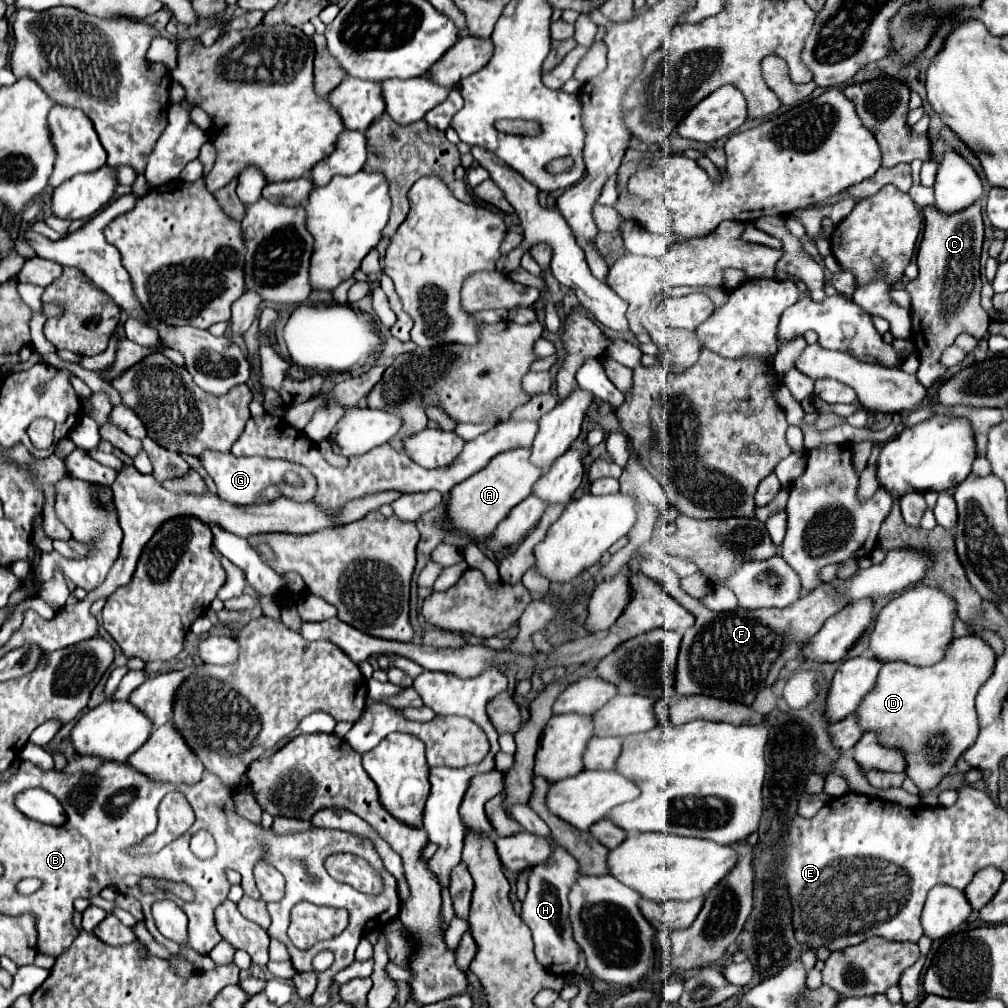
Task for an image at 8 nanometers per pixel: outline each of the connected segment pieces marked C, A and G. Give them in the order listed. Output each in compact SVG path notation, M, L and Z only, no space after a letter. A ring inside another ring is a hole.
M981 204L969 206L967 212L943 218L943 214L933 208L925 208L925 232L917 252L919 276L911 280L905 290L911 296L911 318L913 330L911 338L919 354L917 380L931 388L937 384L947 366L941 364L941 354L947 346L955 342L961 332L979 334L987 332L989 316L979 304L981 296L981 278L979 278L979 256L983 246L983 220Z
M513 448L507 452L501 452L491 458L491 462L465 478L461 484L457 484L451 494L451 506L447 514L451 516L457 534L465 534L469 538L487 536L491 534L497 524L511 512L513 506L523 502L531 492L535 482L543 476L543 470L529 460L531 448Z
M205 450L203 456L199 458L203 468L207 470L207 474L215 480L217 484L217 494L221 500L233 504L233 506L251 506L251 504L259 504L263 502L261 500L261 490L265 490L267 486L277 486L281 496L283 498L291 498L291 500L297 500L297 502L309 502L315 492L317 492L317 480L315 476L301 464L291 464L287 460L275 460L275 458L259 458L259 456L253 456L253 458L235 458L233 454L221 454L221 452L213 452L213 450ZM287 470L295 470L305 486L301 490L293 490L289 486L283 484L283 474Z

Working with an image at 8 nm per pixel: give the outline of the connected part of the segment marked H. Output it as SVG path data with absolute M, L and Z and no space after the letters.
M557 848L557 852L551 858L555 860L549 860L547 864L531 868L529 890L523 900L523 908L519 916L533 932L535 958L539 960L539 964L553 972L565 970L565 976L569 976L575 972L583 954L579 944L573 938L573 926L569 920L569 898L567 898L573 884L581 876L581 868L579 868L579 862L571 854L567 854L567 850Z

